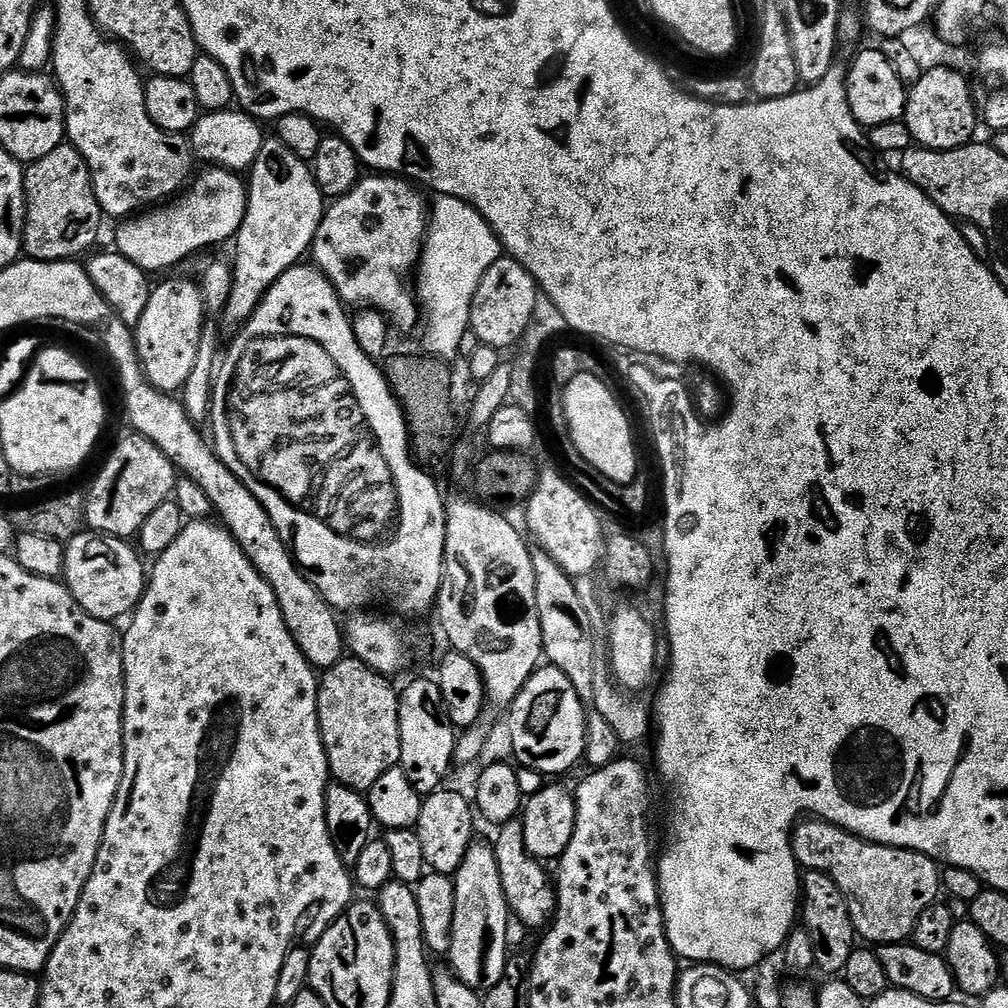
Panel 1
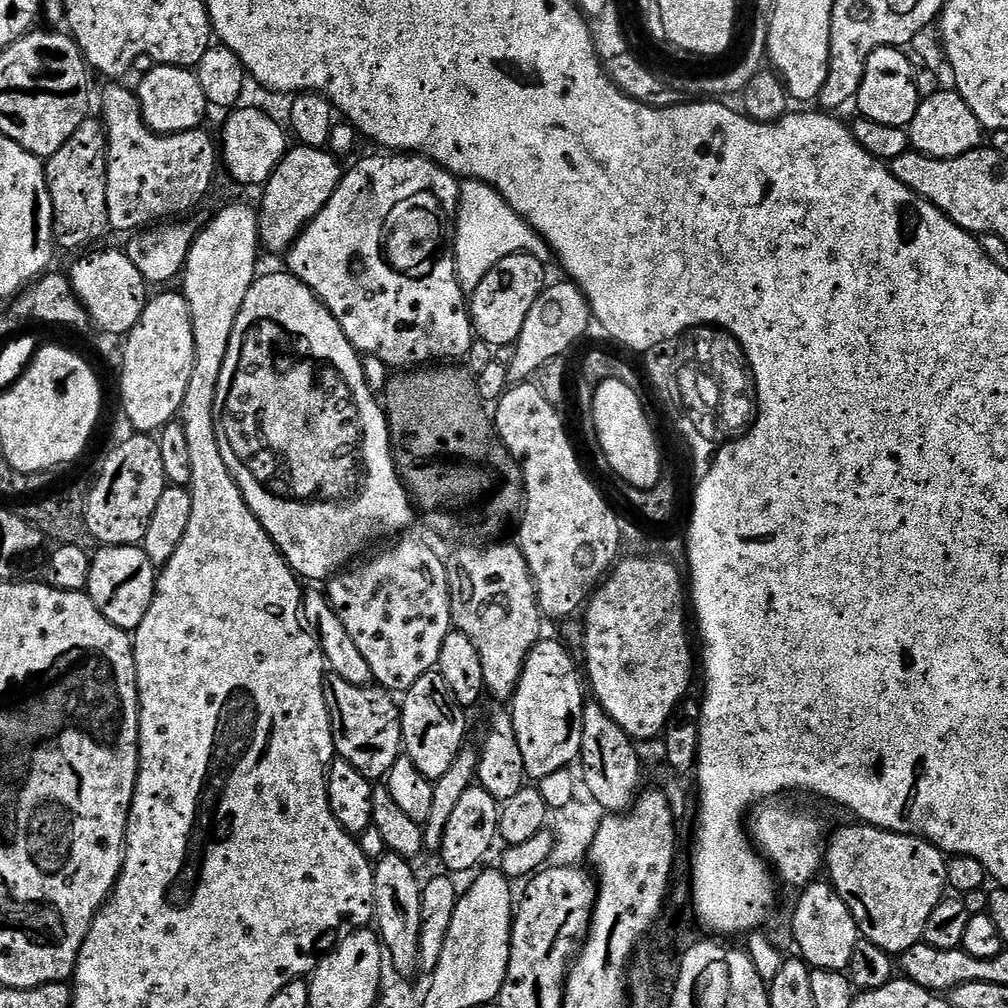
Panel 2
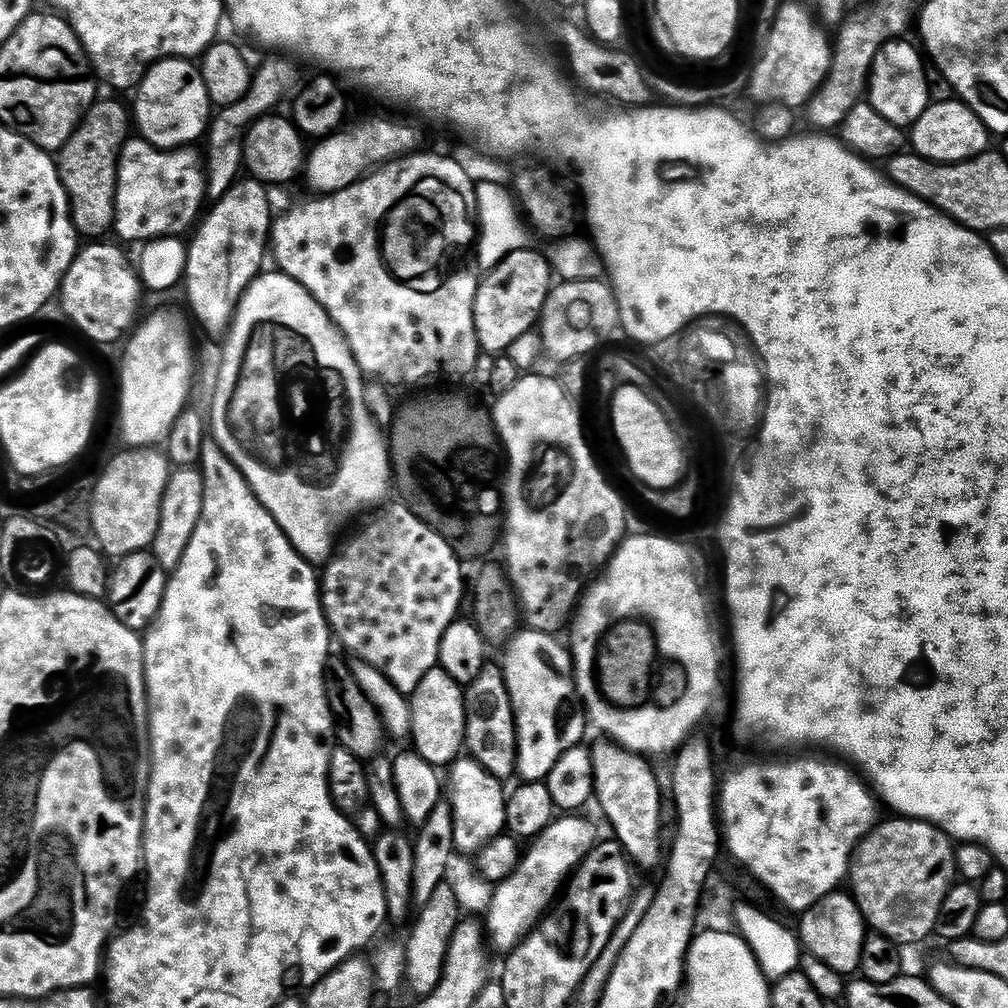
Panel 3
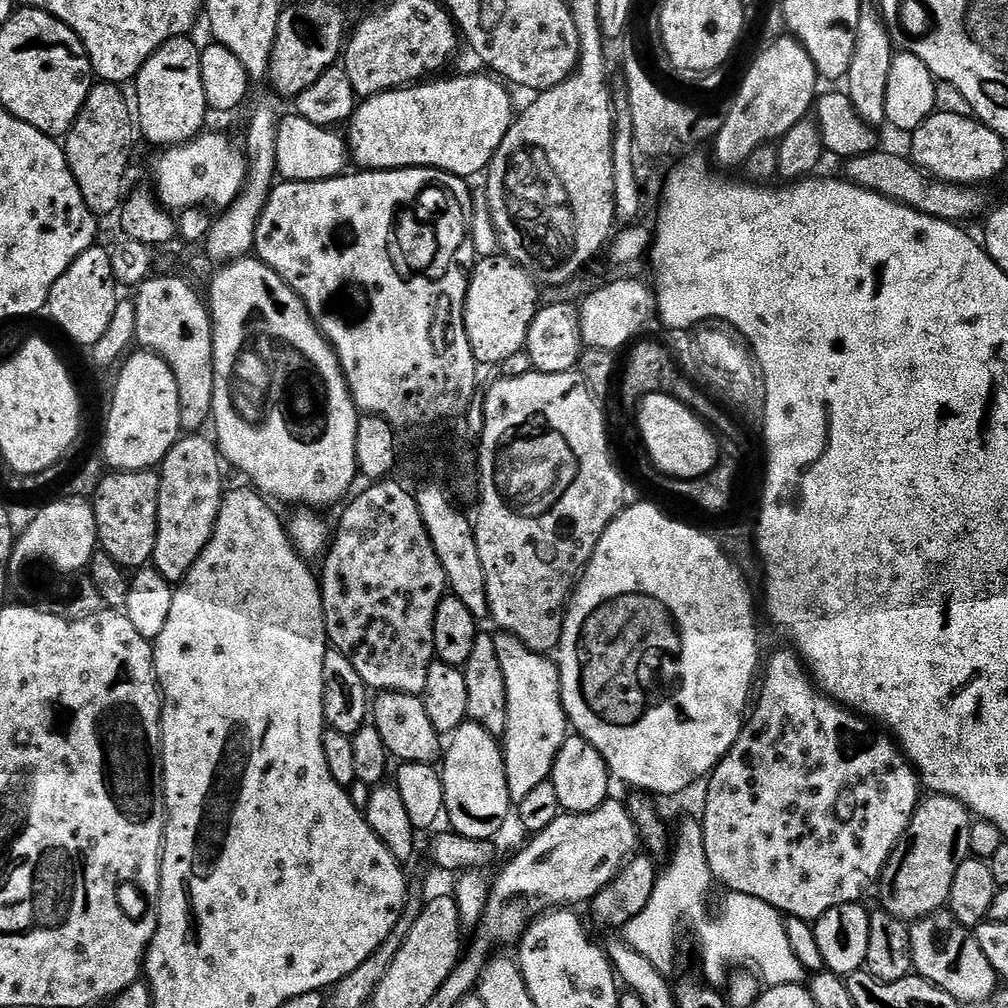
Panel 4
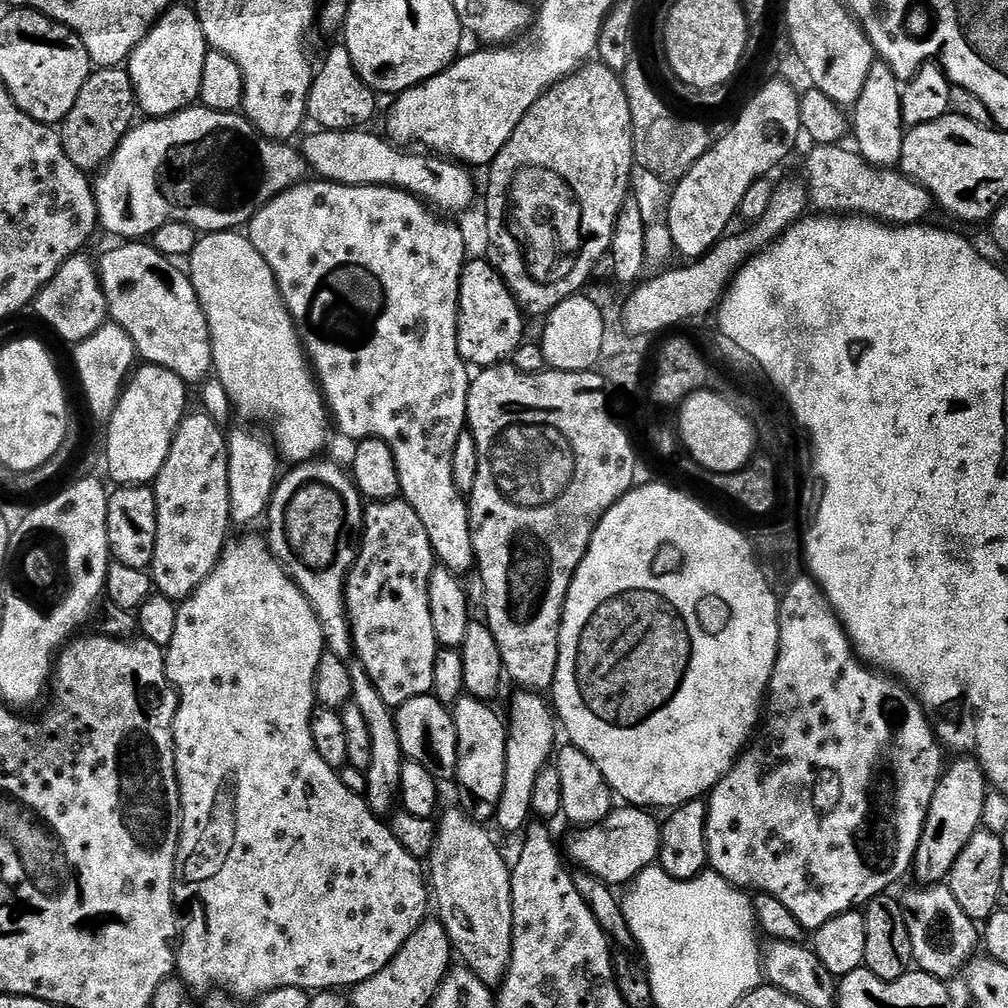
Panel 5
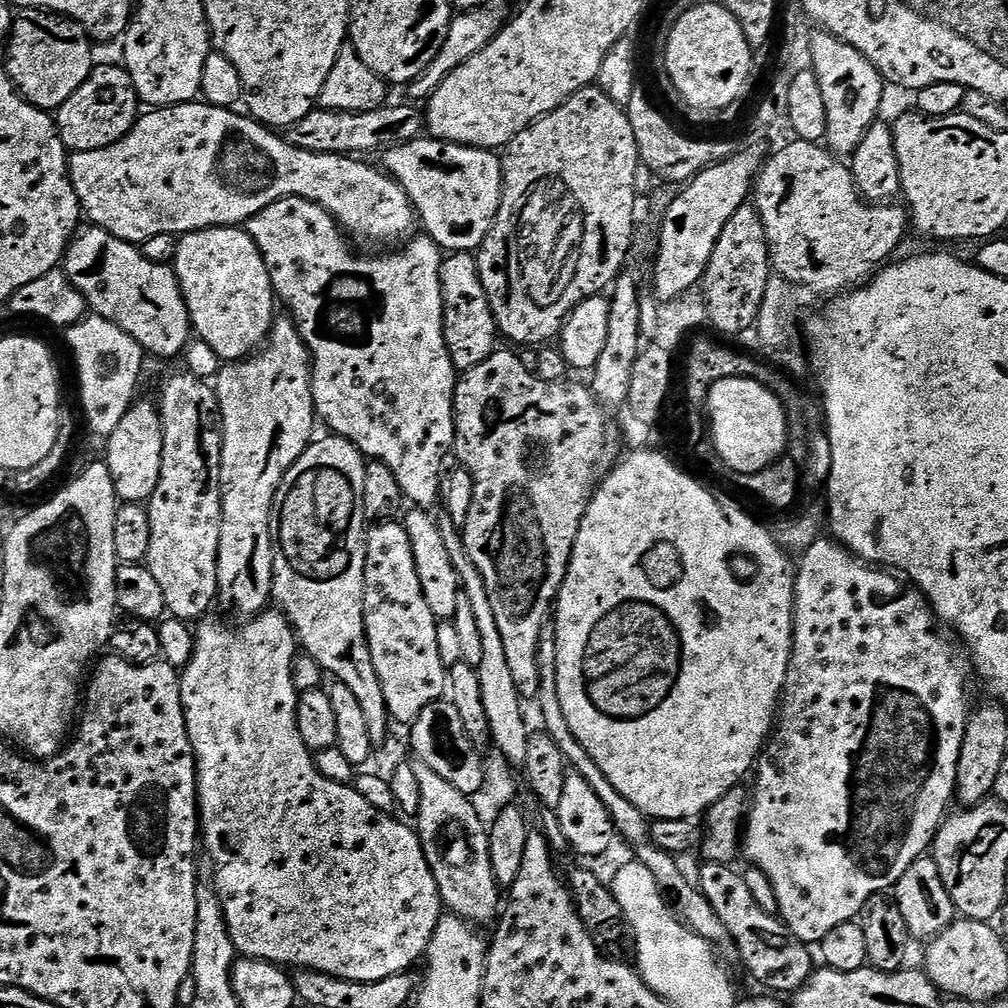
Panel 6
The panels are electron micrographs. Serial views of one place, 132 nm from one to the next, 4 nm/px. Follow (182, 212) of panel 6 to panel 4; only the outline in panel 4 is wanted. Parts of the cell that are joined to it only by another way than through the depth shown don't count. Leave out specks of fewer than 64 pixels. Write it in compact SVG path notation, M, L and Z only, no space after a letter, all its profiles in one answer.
M205 130L185 144L163 149L156 160L156 189L154 195L165 209L179 214L187 208L223 210L237 200L244 191L248 173L248 157L239 143L220 132Z

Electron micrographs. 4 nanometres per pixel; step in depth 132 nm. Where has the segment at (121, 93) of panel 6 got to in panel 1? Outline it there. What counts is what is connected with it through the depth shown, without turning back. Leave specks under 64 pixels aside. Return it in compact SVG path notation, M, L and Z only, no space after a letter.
M63 143L24 170L28 209L24 219L23 251L34 260L76 260L96 240L102 213L94 194L92 171L75 146Z

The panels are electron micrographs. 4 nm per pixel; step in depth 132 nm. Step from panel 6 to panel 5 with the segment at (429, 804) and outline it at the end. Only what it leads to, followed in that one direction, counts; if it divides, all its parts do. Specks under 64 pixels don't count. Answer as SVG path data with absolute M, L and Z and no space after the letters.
M453 806L439 815L436 838L428 857L428 880L432 898L438 906L438 918L443 922L453 951L463 959L463 965L489 988L499 987L508 972L513 946L512 878L508 862L496 848L481 823L469 819L463 809Z

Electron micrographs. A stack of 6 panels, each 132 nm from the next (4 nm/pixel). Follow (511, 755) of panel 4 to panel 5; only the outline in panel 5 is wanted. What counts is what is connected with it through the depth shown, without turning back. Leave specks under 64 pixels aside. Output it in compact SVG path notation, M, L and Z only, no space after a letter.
M520 690L517 693L508 712L506 711L508 726L506 782L502 786L502 798L499 806L496 807L494 817L495 823L500 823L500 828L504 832L516 832L520 827L521 831L529 823L532 816L534 782L538 779L541 770L553 759L554 749L557 747L558 724L549 701L539 692Z

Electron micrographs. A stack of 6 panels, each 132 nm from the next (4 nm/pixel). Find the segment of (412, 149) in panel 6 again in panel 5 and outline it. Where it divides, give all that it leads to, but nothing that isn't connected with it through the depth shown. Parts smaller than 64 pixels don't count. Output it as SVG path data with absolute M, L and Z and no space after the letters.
M312 130L312 133L309 134L308 137L305 135L303 137L304 140L304 148L302 147L302 155L304 158L305 165L309 169L312 168L316 171L315 175L322 180L330 180L333 184L349 184L350 186L382 186L383 188L400 188L403 192L411 192L413 196L420 197L421 200L427 202L433 209L439 210L441 213L444 212L464 212L468 207L472 204L472 199L476 196L476 184L472 181L472 176L467 167L465 165L447 159L442 156L438 156L435 154L421 154L416 150L405 150L403 147L397 146L392 143L391 140L385 138L383 135L375 136L374 133L368 132L372 130L357 130L355 132L325 132L323 130Z

